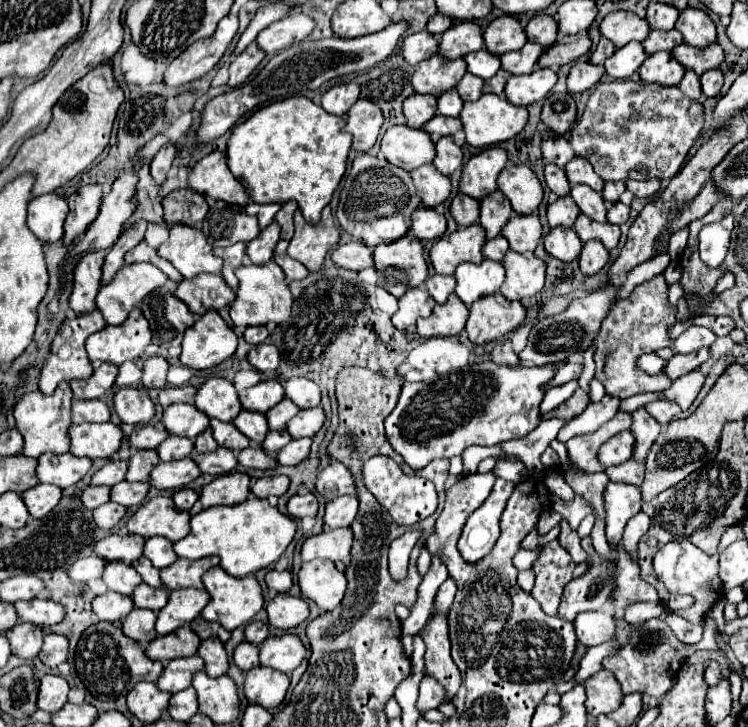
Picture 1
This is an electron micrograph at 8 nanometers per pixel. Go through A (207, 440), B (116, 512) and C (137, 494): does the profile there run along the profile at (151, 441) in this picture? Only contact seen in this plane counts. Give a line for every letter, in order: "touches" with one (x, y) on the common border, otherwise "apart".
A: apart
B: apart
C: apart

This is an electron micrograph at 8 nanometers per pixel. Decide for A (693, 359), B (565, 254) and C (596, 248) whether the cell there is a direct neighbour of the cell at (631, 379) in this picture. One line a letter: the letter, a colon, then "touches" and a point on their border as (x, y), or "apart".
A: touches (666, 376)
B: apart
C: apart

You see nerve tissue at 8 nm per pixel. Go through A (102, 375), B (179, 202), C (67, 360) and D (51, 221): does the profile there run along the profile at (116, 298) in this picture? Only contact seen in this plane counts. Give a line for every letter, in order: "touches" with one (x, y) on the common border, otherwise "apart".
A: apart
B: apart
C: touches (102, 316)
D: apart

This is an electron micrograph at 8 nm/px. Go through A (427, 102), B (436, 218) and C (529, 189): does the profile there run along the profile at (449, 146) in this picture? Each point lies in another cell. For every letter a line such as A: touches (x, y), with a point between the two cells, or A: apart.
A: apart
B: apart
C: apart

